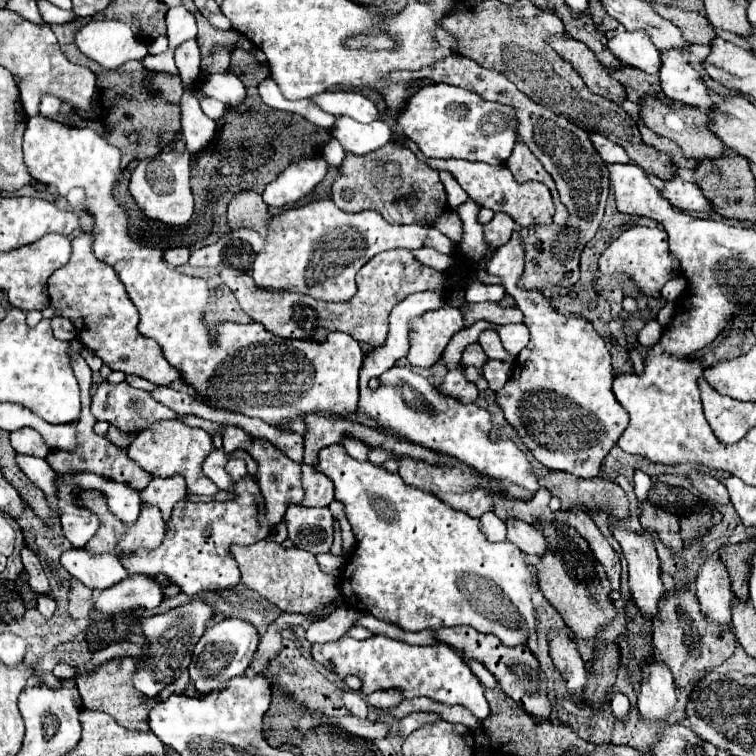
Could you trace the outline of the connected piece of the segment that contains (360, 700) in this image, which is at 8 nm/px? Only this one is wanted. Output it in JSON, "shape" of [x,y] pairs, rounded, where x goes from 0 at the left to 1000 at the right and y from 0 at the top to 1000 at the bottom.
{"shape":[[[456,915],[454,918],[454,931],[464,939],[464,944],[470,944],[475,950],[485,950],[488,934],[485,934],[485,926],[475,915]]]}

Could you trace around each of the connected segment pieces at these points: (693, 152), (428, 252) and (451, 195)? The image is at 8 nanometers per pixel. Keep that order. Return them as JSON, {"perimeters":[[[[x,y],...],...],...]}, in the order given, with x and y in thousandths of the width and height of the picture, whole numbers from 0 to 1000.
{"perimeters":[[[[851,127],[845,138],[845,156],[864,175],[890,185],[903,198],[906,209],[922,209],[927,214],[930,209],[951,209],[959,198],[956,188],[940,172],[935,172],[935,159],[938,159],[935,148],[922,146],[917,140],[901,140],[901,135],[877,138],[869,127]]],[[[552,328],[552,331],[546,331],[546,339],[554,344],[554,347],[560,347],[562,352],[570,352],[570,354],[575,354],[575,357],[591,357],[594,354],[594,339],[589,339],[589,336],[583,336],[583,333],[578,333],[578,331],[573,331],[573,328]]],[[[583,228],[581,233],[583,233],[583,241],[591,246],[589,251],[591,251],[591,267],[594,267],[594,275],[597,275],[597,278],[604,278],[604,272],[610,272],[610,270],[618,265],[615,251],[604,243],[602,235],[597,235],[597,230]]]]}

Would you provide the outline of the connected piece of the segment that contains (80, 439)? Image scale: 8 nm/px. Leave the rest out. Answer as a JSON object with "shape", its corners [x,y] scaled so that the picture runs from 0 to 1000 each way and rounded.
{"shape":[[[102,474],[102,479],[97,479],[97,492],[99,492],[99,497],[104,503],[104,513],[107,513],[107,553],[104,553],[104,561],[102,561],[102,593],[97,593],[97,595],[67,595],[65,603],[62,603],[65,616],[78,627],[81,624],[99,624],[99,622],[118,622],[118,624],[134,627],[139,632],[171,640],[179,648],[189,648],[200,638],[202,630],[194,627],[187,616],[181,616],[165,601],[165,595],[144,587],[139,577],[128,577],[123,571],[126,553],[118,542],[118,537],[120,537],[120,487],[115,484],[115,479],[110,474]]]}

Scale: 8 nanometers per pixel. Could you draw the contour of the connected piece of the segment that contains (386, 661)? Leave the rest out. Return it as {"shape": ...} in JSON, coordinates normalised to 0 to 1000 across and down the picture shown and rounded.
{"shape":[[[496,839],[488,847],[470,847],[470,844],[451,844],[446,849],[435,852],[414,852],[414,870],[427,878],[438,881],[438,886],[456,899],[462,892],[472,894],[478,899],[478,915],[491,918],[496,913],[517,913],[525,910],[536,923],[549,921],[565,921],[575,929],[583,929],[589,934],[615,934],[626,942],[631,952],[639,952],[647,947],[647,934],[639,921],[639,907],[628,892],[623,889],[620,878],[612,873],[612,868],[602,860],[597,860],[589,852],[575,854],[544,854],[528,847],[520,847],[507,839]]]}

